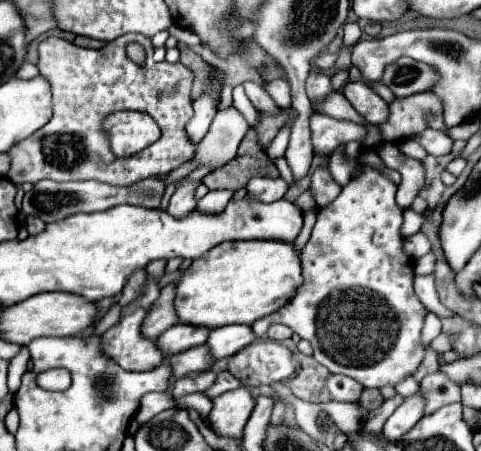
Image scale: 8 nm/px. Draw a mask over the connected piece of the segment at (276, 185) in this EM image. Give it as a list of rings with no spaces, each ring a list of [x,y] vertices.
[[[252,178],[248,182],[248,194],[254,194],[262,202],[274,202],[282,198],[288,190],[288,184],[282,178]]]

